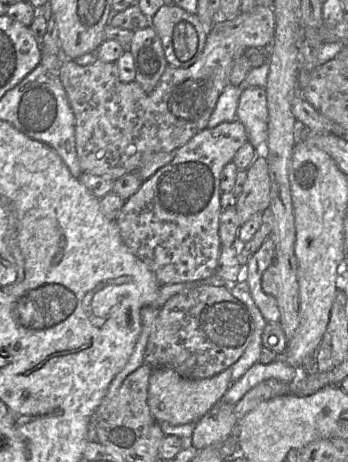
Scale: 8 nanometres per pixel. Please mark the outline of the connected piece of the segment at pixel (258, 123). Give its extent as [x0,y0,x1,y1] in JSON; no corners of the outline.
[236,86,268,148]

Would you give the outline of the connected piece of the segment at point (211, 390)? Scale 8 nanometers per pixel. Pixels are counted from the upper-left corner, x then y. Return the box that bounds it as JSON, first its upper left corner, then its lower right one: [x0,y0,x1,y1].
[147,367,231,425]

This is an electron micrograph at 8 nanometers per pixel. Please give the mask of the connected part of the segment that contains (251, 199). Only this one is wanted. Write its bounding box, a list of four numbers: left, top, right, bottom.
[235,157,270,227]

